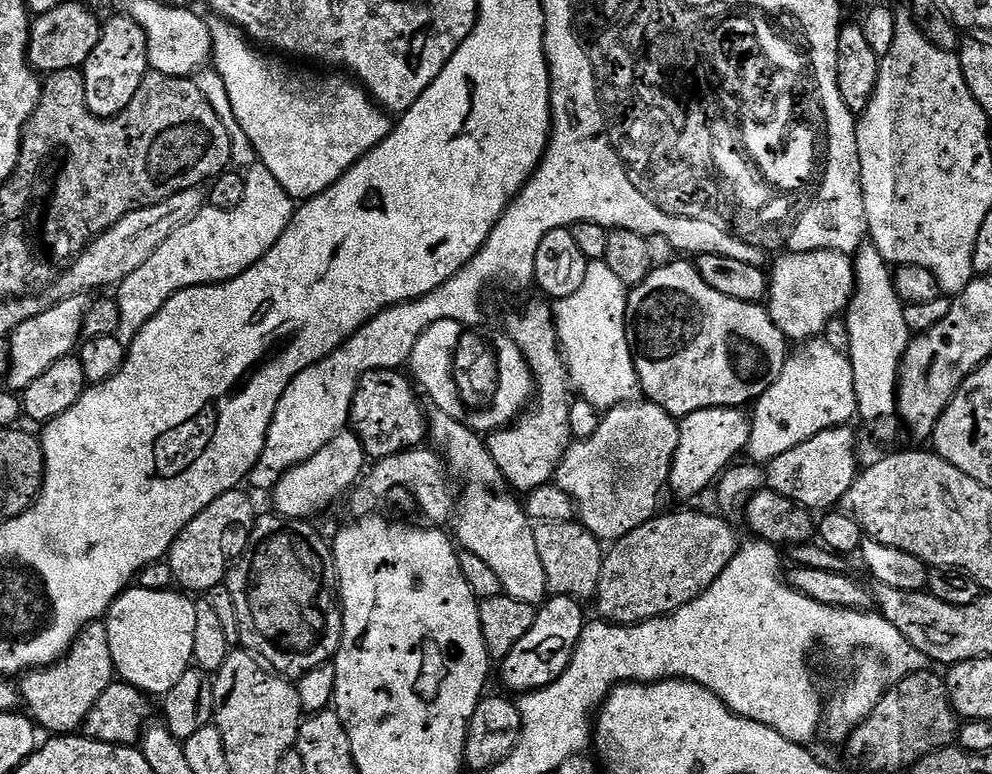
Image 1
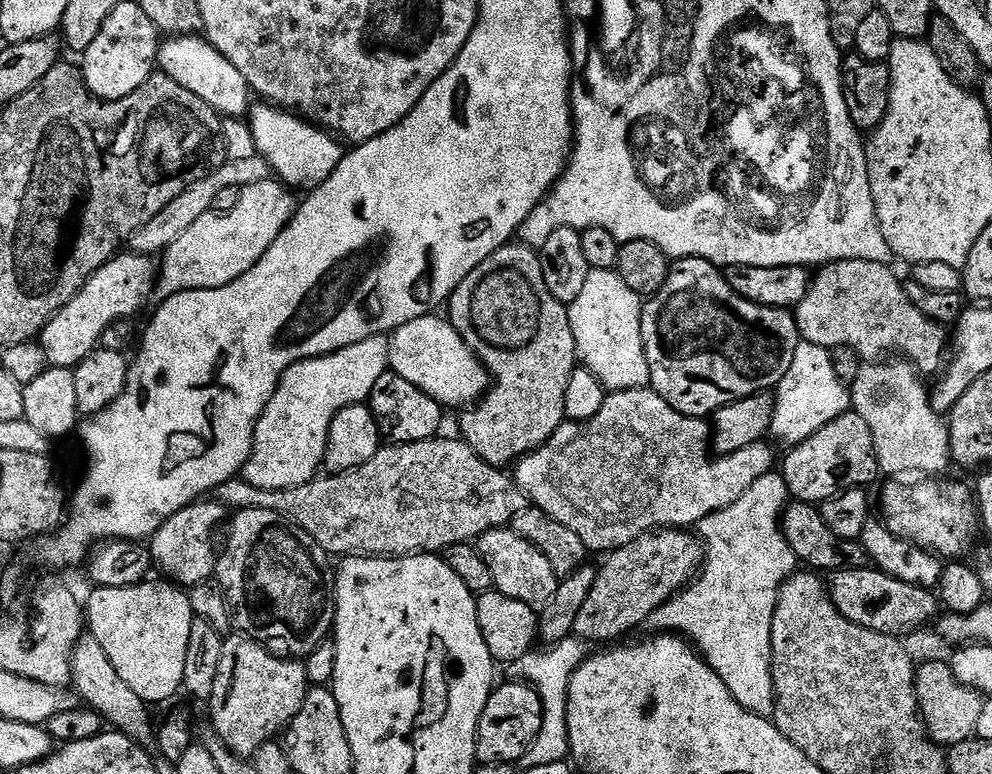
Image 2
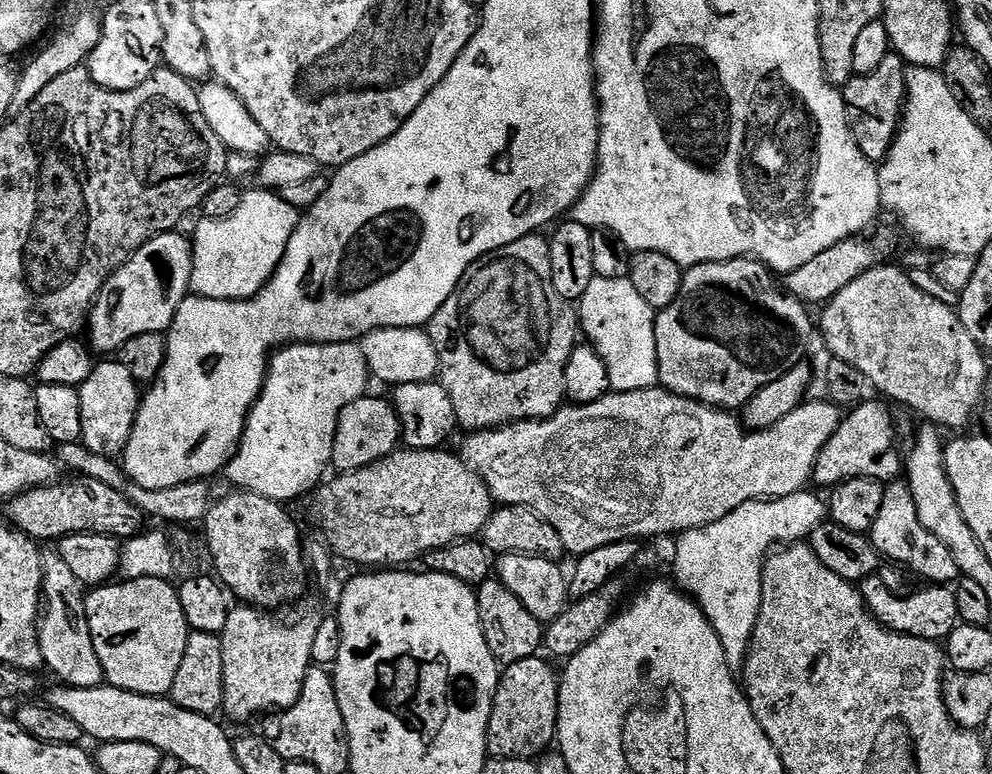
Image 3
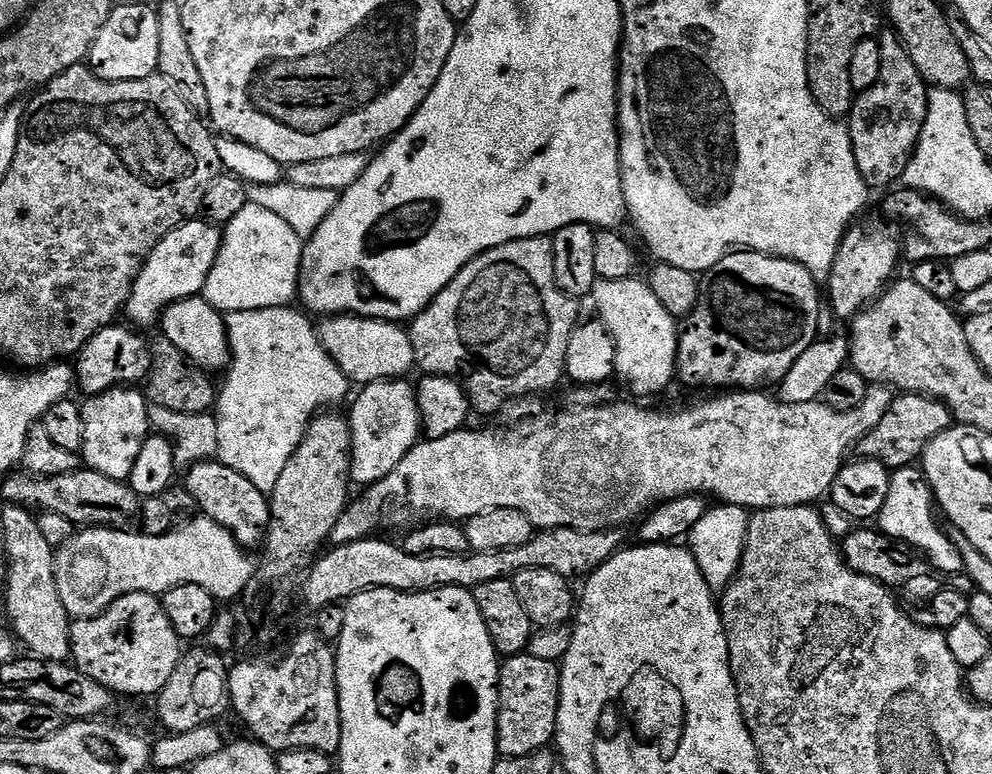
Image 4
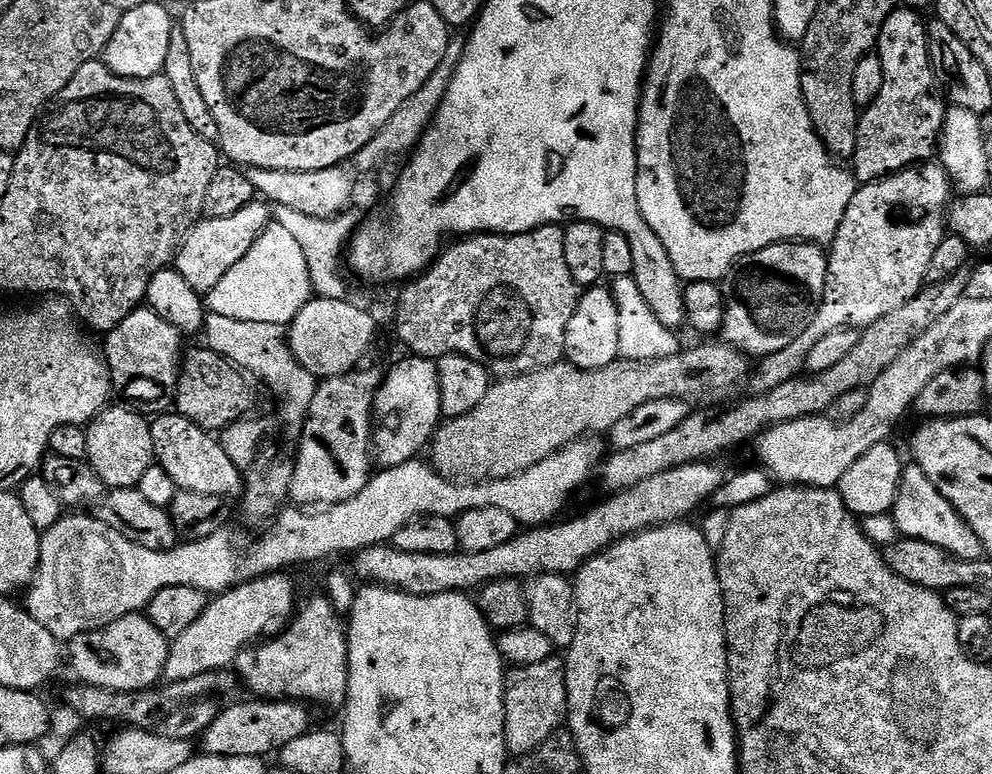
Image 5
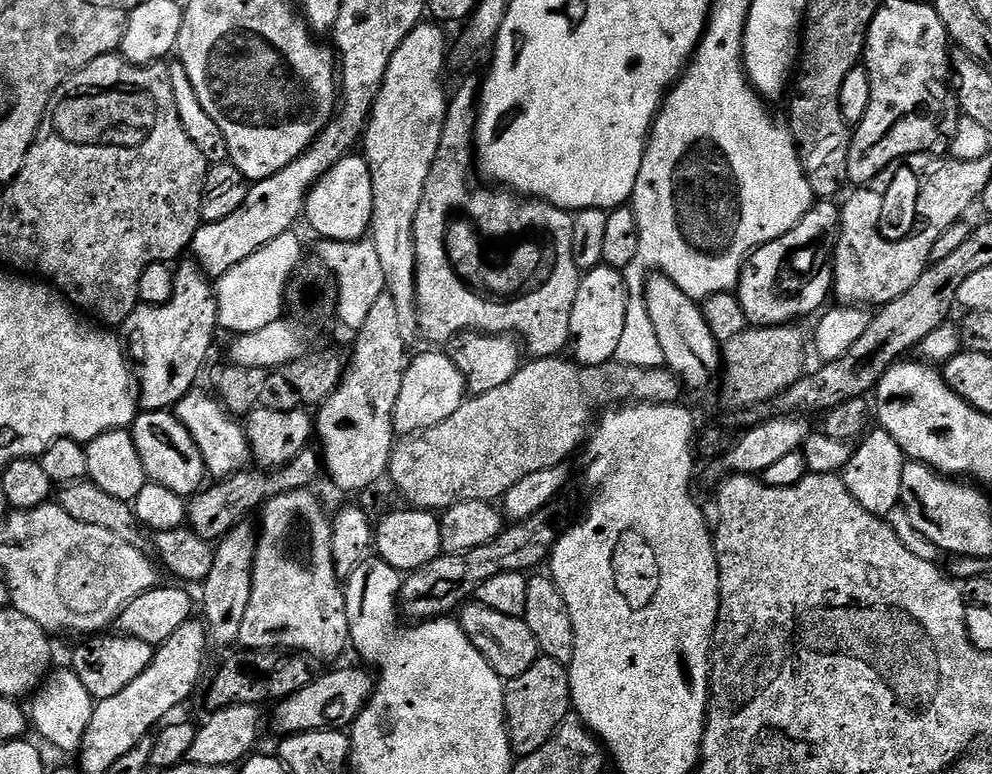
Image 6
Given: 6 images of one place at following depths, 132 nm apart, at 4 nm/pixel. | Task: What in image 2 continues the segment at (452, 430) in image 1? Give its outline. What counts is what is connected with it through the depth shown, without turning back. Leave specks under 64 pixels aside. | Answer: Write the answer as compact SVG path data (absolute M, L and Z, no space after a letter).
M511 527L495 528L482 534L478 547L494 578L492 587L495 591L506 594L506 598L526 602L526 606L537 610L544 608L546 602L554 598L554 590L558 590L561 577L556 575L554 566L546 562L546 554L542 554L542 550L538 550L529 540L512 531Z

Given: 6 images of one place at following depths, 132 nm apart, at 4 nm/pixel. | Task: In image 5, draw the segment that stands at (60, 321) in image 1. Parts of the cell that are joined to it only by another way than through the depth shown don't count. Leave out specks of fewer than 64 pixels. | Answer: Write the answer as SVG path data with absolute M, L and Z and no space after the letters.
M253 202L238 214L230 214L230 218L214 218L213 220L204 218L199 221L183 237L178 251L174 257L174 271L181 276L195 292L206 294L222 282L226 270L230 266L236 266L254 246L254 242L268 227L270 223L270 214L268 217L269 205L264 202Z

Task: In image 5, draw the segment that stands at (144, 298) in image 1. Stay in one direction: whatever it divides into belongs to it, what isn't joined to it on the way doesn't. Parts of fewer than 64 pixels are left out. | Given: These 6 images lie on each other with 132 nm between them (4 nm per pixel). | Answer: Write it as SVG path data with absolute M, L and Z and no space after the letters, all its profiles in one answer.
M272 222L254 246L250 246L246 258L236 266L230 266L222 282L206 293L206 308L211 315L234 318L237 322L288 326L313 296L310 271L301 247L288 231Z

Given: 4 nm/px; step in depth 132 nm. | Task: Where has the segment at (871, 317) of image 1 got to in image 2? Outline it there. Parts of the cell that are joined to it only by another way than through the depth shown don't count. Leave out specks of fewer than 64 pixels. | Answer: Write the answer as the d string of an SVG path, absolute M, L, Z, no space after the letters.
M884 358L879 362L861 363L858 378L850 385L851 411L866 421L874 434L874 450L881 473L888 478L936 478L950 465L950 434L941 413L934 410L925 381L909 361L903 358Z

